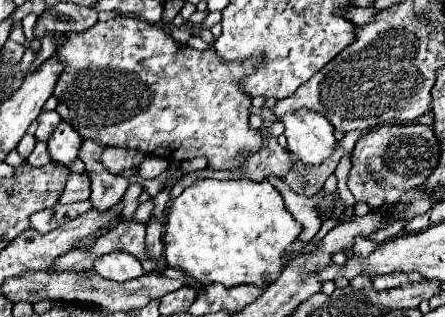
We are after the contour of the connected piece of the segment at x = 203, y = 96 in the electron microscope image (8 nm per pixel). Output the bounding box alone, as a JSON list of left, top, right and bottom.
[53,16,265,172]

